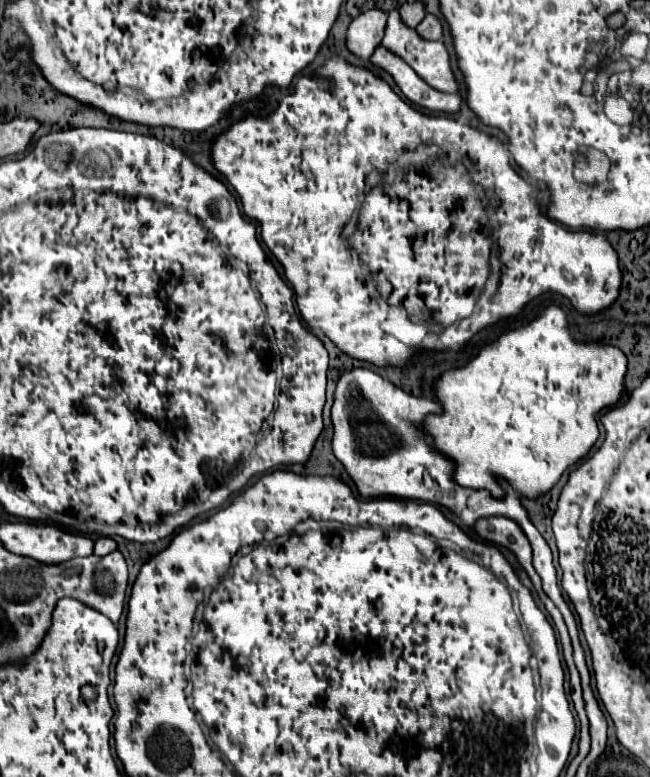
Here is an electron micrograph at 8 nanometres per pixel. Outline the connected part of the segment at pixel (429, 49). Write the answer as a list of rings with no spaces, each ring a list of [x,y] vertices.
[[[398,9],[390,11],[390,17],[388,17],[388,27],[386,27],[386,35],[382,39],[382,45],[388,47],[390,51],[396,51],[426,83],[430,83],[432,87],[436,87],[438,91],[448,91],[448,93],[454,93],[460,89],[458,85],[458,79],[450,67],[450,53],[446,49],[446,45],[442,41],[428,41],[424,37],[420,37],[420,33],[412,27],[408,27],[402,19],[400,19],[400,13]]]

